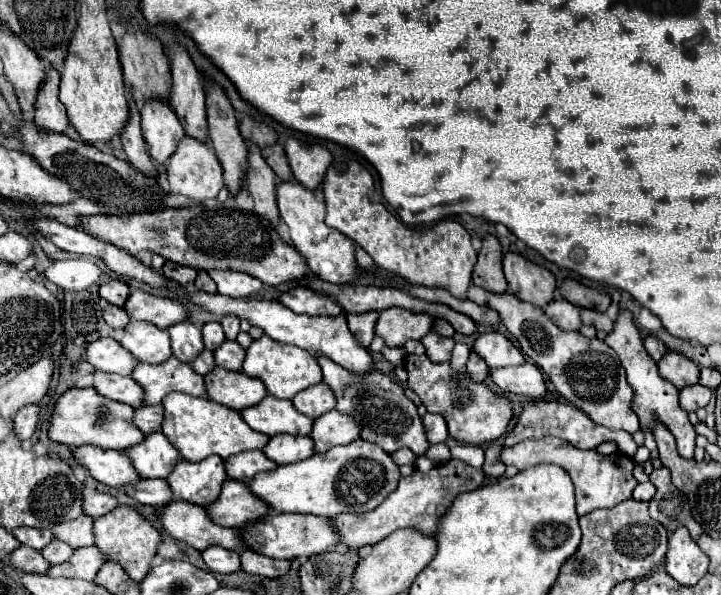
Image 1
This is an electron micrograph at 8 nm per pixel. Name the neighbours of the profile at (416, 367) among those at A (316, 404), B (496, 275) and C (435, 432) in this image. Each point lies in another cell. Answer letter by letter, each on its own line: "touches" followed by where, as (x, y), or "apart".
A: apart
B: apart
C: touches (444, 421)

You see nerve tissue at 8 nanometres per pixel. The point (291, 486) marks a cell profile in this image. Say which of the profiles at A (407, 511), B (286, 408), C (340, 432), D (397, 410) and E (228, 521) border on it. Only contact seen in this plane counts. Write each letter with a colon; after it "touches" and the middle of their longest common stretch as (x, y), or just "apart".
A: touches (369, 509)
B: apart
C: touches (336, 445)
D: touches (376, 445)
E: touches (256, 496)

